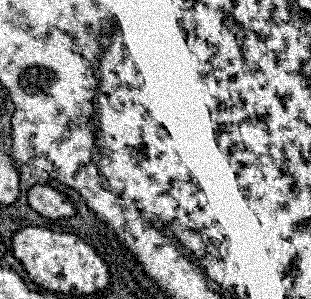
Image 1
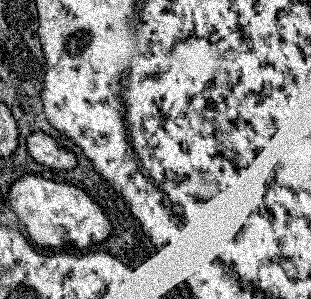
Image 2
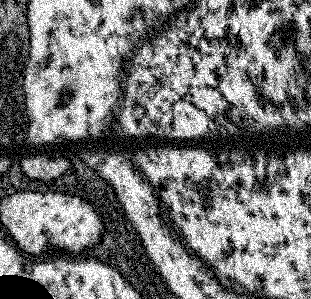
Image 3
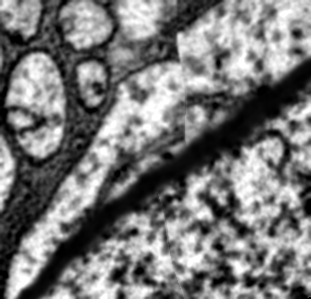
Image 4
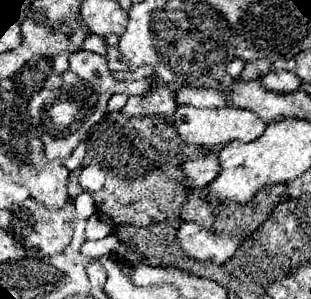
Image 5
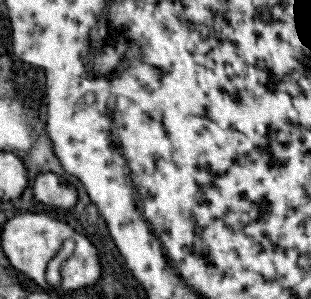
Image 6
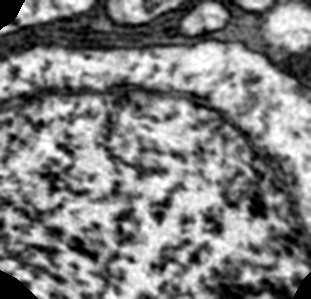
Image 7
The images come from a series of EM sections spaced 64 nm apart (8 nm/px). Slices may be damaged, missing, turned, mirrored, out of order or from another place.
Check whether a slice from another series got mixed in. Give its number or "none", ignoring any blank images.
5

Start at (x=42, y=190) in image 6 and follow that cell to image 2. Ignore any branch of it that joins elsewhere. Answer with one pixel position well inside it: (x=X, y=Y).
(x=45, y=150)

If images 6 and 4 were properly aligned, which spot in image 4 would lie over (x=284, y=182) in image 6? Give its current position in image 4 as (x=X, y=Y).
(x=153, y=248)

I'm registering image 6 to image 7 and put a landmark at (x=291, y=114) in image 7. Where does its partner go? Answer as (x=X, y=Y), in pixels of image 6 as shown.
(x=41, y=51)

